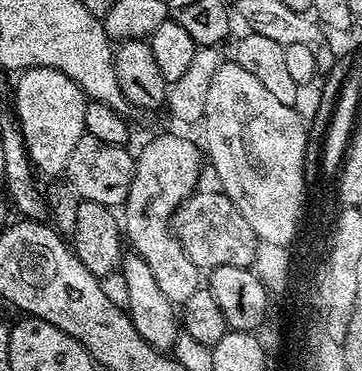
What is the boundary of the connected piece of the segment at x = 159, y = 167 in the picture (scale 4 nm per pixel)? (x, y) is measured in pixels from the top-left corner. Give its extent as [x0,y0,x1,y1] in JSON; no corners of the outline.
[121,136,201,306]

